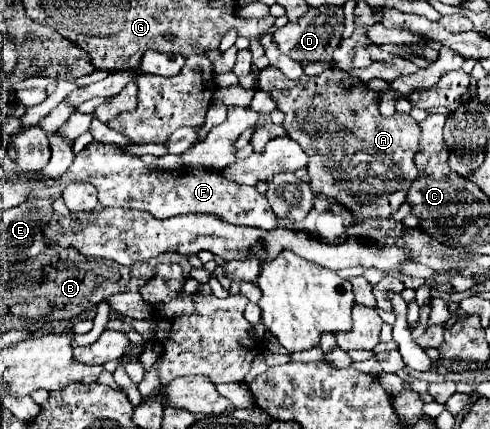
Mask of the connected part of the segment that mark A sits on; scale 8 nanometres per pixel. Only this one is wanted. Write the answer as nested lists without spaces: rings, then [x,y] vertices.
[[[267,67],[267,69],[263,69],[263,71],[259,73],[259,87],[263,87],[265,91],[269,91],[271,97],[273,97],[273,101],[277,103],[277,109],[281,109],[281,111],[285,113],[283,129],[287,131],[287,135],[289,135],[293,141],[297,141],[297,143],[303,147],[303,151],[307,151],[307,155],[309,155],[309,163],[307,163],[309,185],[311,185],[311,189],[313,189],[315,195],[319,195],[319,197],[329,197],[329,199],[341,203],[357,221],[363,221],[363,219],[367,219],[367,217],[373,217],[373,219],[377,219],[377,217],[389,217],[389,215],[405,201],[405,189],[409,189],[413,177],[417,177],[415,153],[417,153],[417,149],[419,149],[419,125],[417,125],[417,121],[415,121],[411,115],[393,113],[391,117],[383,117],[383,115],[379,113],[379,109],[377,109],[377,103],[375,103],[375,95],[377,95],[377,93],[367,91],[361,81],[353,79],[351,75],[347,75],[347,73],[339,71],[339,69],[323,71],[321,75],[315,75],[315,77],[301,75],[299,79],[291,81],[291,79],[287,79],[279,69]]]

